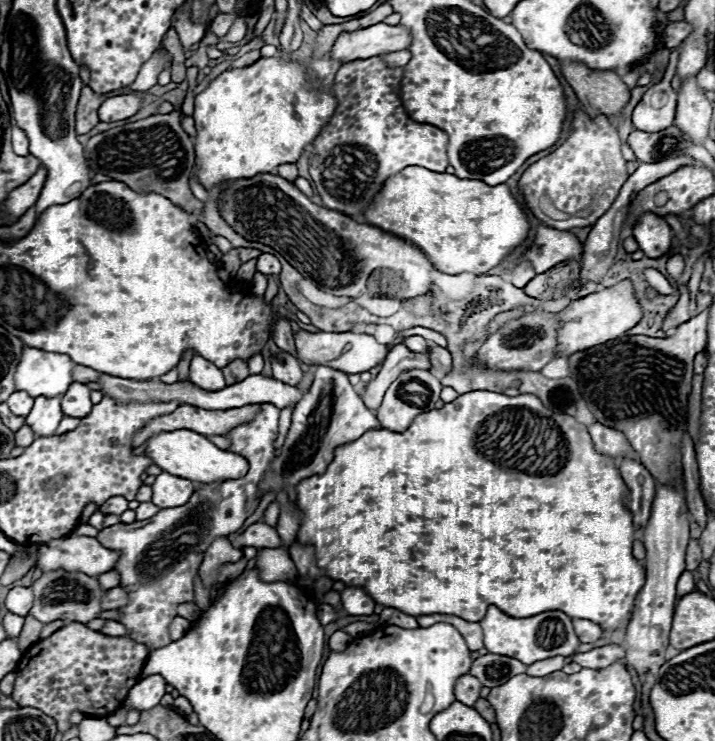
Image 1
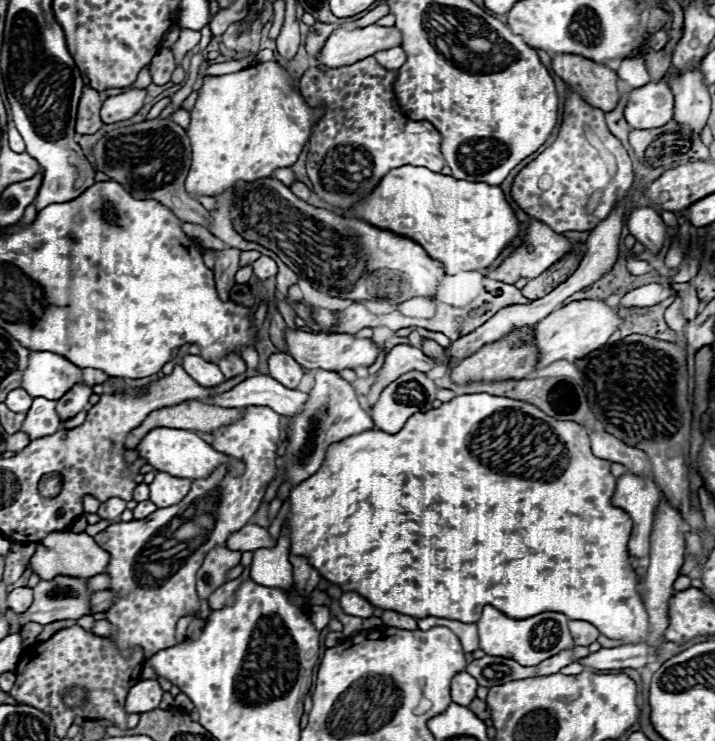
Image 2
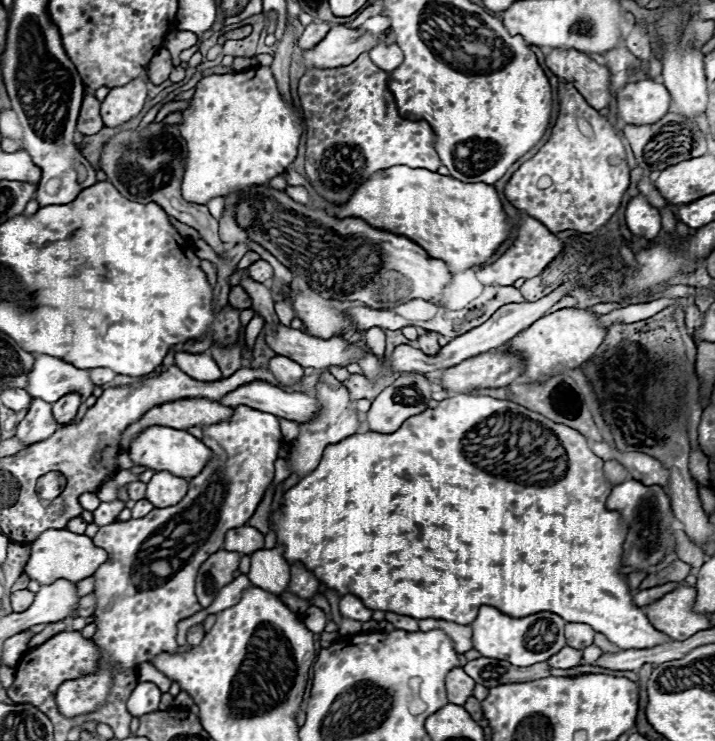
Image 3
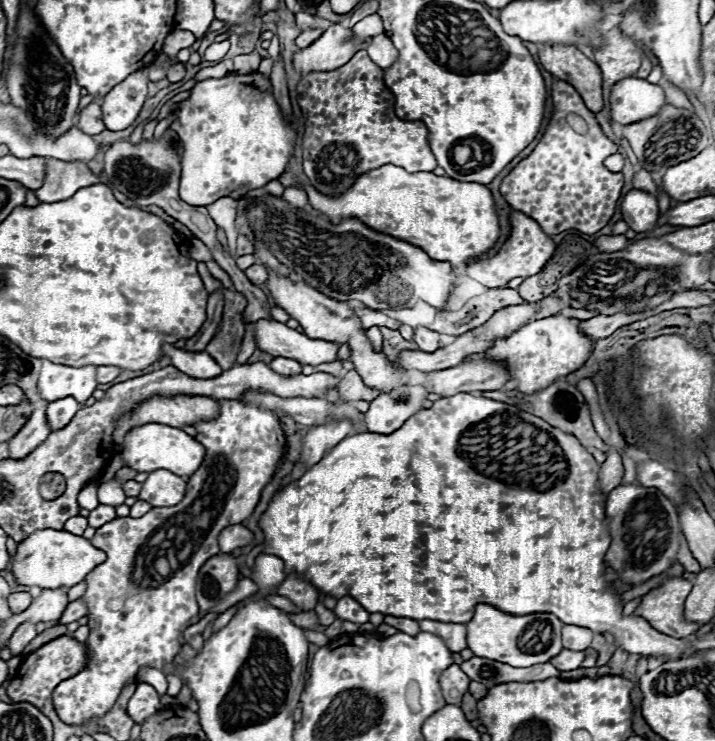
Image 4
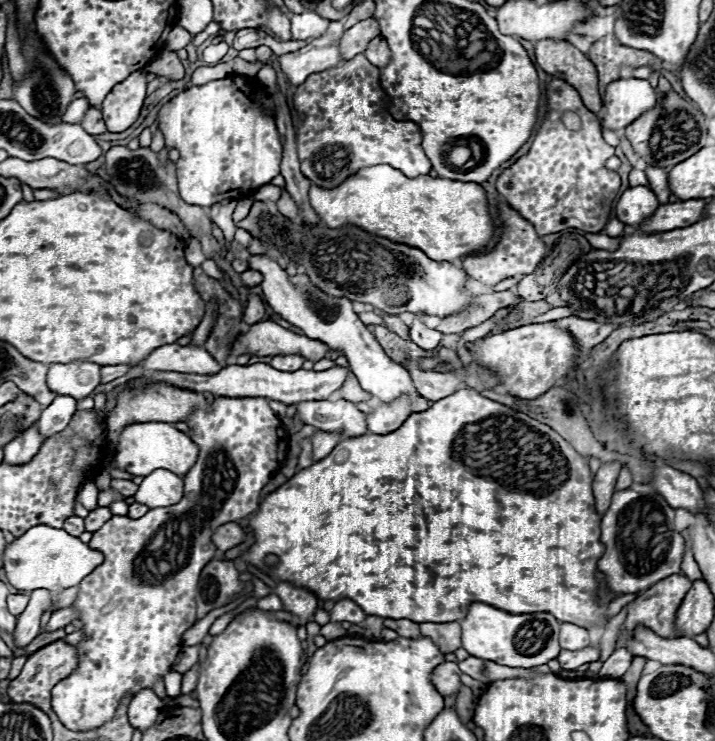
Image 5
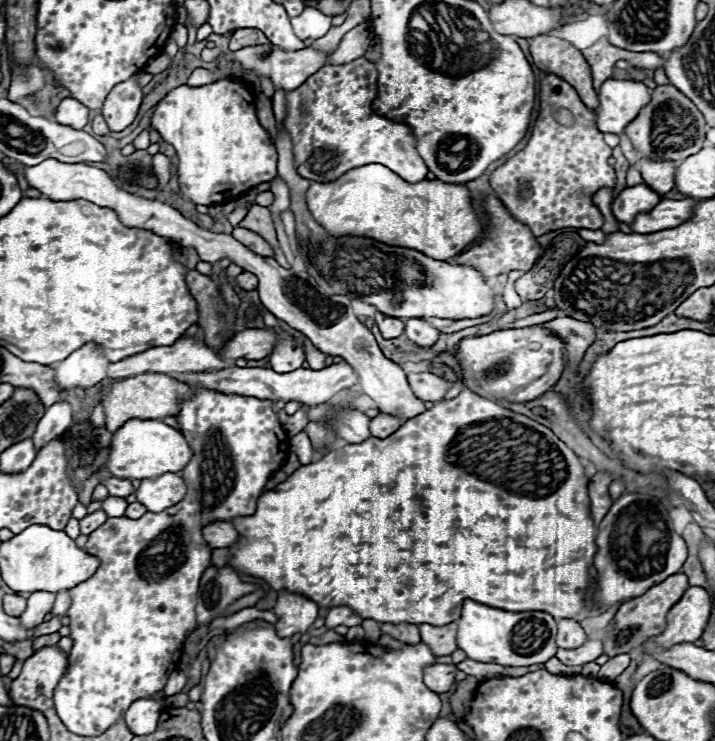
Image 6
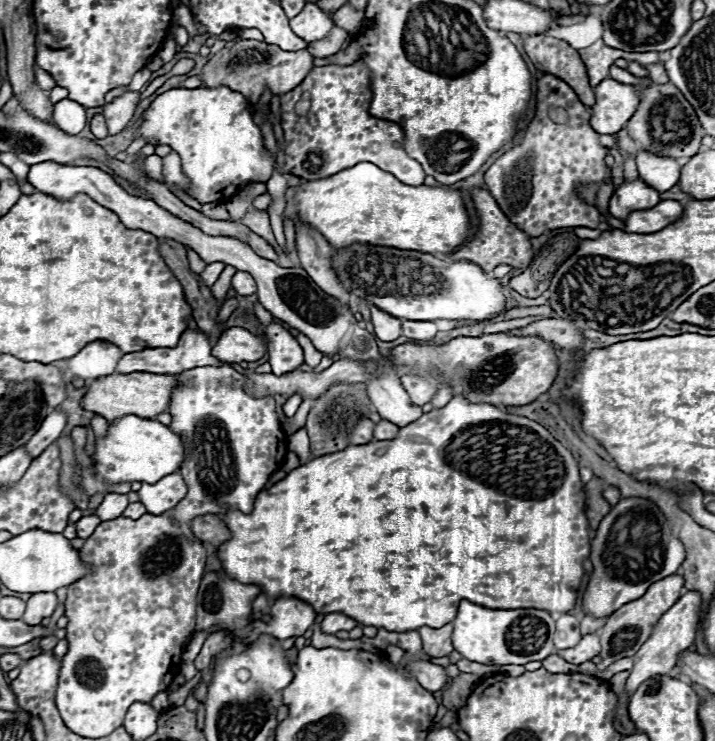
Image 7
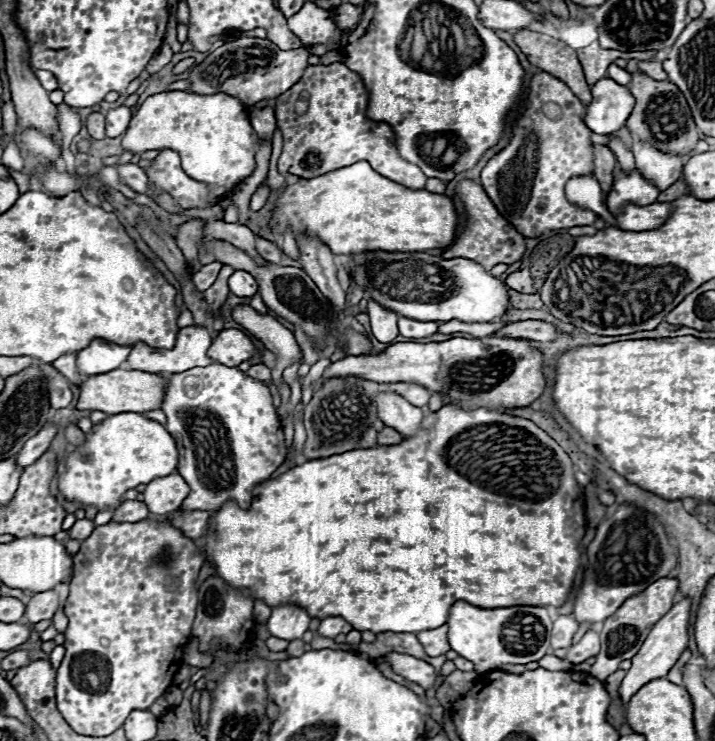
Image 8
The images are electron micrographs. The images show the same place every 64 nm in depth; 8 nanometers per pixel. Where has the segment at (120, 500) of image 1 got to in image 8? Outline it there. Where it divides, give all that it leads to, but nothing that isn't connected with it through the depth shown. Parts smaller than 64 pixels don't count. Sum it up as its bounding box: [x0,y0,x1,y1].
[70,520,94,540]

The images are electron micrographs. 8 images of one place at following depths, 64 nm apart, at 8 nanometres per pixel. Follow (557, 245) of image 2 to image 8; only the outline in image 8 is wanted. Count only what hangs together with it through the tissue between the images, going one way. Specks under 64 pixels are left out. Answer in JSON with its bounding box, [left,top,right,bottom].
[442,180,526,270]

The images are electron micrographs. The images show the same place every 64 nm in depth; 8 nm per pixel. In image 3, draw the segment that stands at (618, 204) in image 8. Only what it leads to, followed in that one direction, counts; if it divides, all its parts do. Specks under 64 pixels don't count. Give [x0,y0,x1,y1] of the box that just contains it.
[626,196,662,242]

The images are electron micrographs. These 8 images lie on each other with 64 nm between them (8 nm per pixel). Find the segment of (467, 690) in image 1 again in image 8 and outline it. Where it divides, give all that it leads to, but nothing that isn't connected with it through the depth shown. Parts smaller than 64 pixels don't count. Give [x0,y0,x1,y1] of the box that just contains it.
[384,652,440,690]

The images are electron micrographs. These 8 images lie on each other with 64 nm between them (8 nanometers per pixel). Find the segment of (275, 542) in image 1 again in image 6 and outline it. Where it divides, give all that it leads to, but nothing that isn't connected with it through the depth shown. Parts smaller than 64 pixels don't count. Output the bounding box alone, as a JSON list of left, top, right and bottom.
[202,522,238,548]

